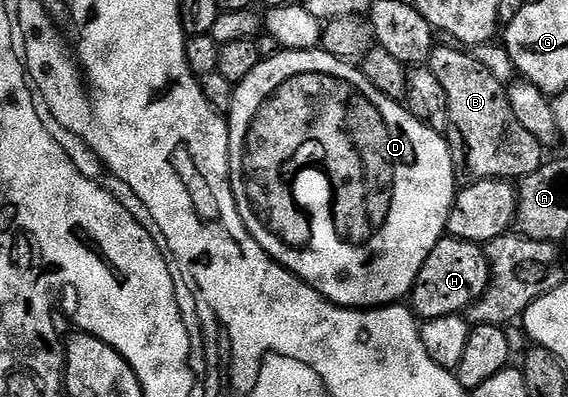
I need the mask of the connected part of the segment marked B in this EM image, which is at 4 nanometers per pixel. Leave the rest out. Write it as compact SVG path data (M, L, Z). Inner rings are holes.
M434 47L427 67L439 78L443 90L447 90L447 139L454 169L461 174L466 172L473 180L509 180L539 170L543 145L528 130L523 130L519 118L515 118L506 85L487 66L475 62L472 51L452 47Z

